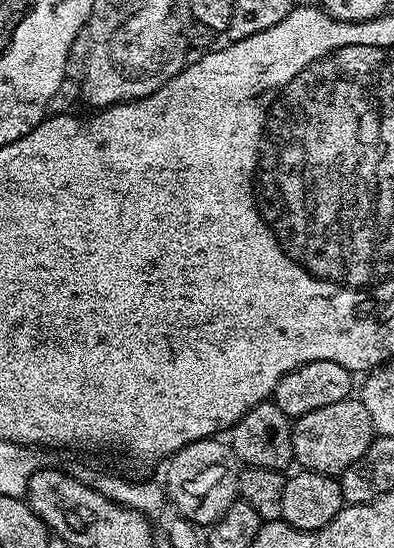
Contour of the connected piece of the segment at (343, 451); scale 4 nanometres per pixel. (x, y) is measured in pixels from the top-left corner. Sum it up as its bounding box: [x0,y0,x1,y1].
[292,396,373,478]

